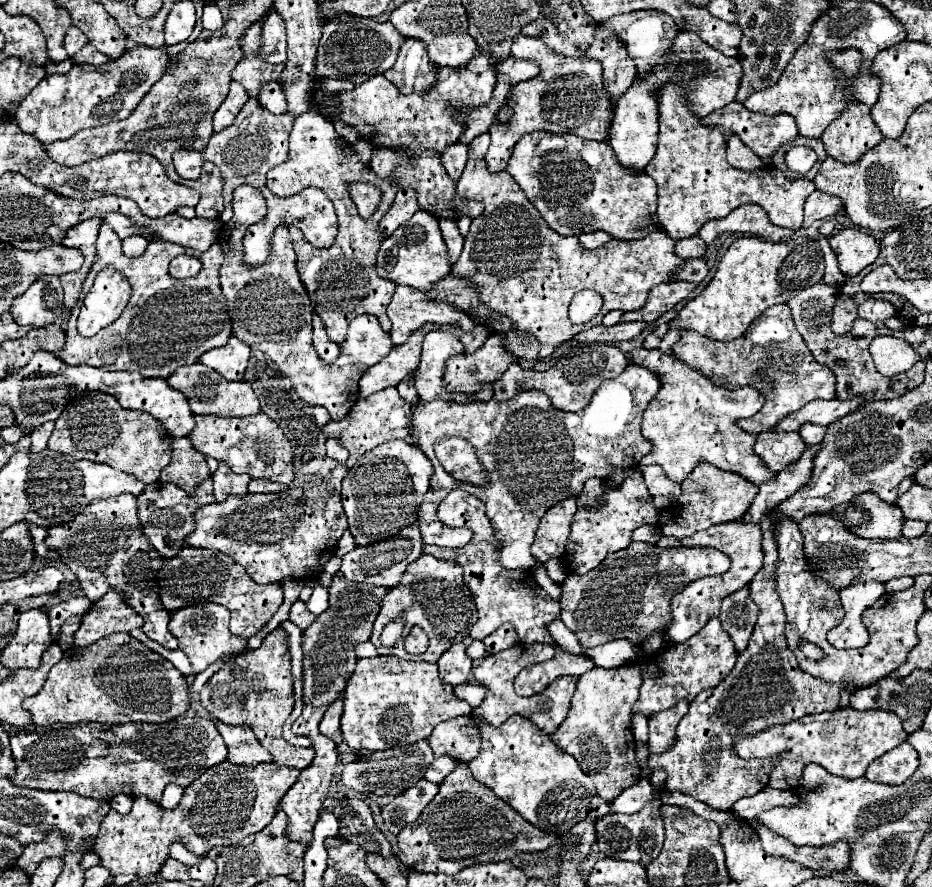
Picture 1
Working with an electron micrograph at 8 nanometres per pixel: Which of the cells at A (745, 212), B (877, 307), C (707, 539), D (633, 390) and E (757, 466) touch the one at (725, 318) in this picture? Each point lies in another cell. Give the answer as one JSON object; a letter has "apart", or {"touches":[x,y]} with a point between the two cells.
{"A":{"touches":[765,239]},"B":"apart","C":"apart","D":"apart","E":{"touches":[664,352]}}

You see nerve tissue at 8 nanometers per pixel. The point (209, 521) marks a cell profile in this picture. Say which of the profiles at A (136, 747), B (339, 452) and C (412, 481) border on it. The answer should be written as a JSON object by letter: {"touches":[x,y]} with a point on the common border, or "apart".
{"A":"apart","B":{"touches":[335,459]},"C":{"touches":[341,500]}}

